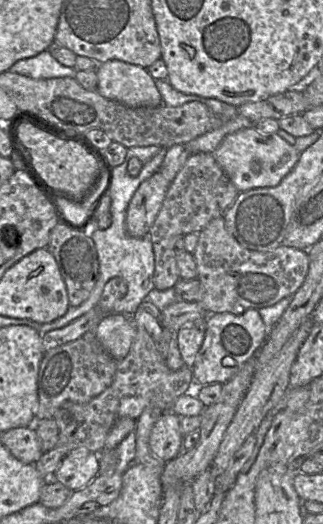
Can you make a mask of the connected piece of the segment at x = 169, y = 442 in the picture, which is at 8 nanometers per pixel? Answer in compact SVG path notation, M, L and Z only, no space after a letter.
M166 412L160 416L151 430L149 447L156 457L166 463L183 451L183 438L179 416Z

